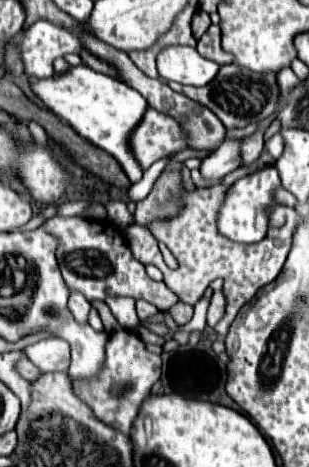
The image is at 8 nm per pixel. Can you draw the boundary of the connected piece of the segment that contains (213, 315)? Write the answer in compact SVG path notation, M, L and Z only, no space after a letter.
M215 291L209 303L209 311L207 311L207 325L215 327L215 323L223 317L225 313L225 297L221 291Z

